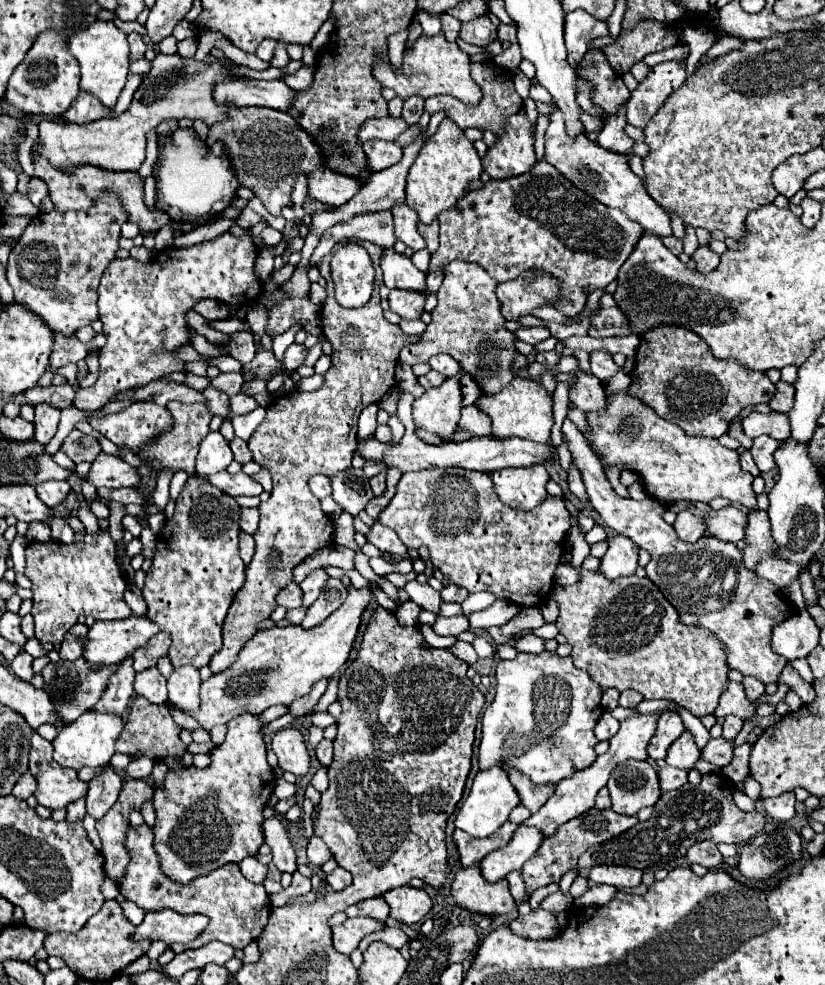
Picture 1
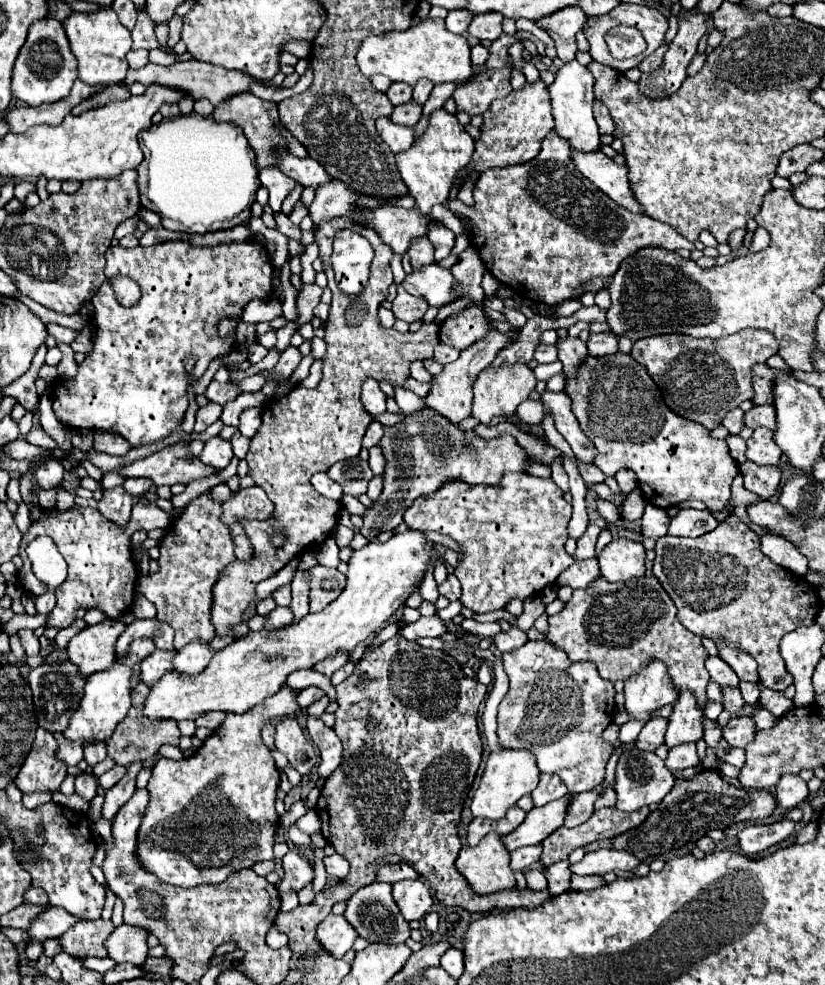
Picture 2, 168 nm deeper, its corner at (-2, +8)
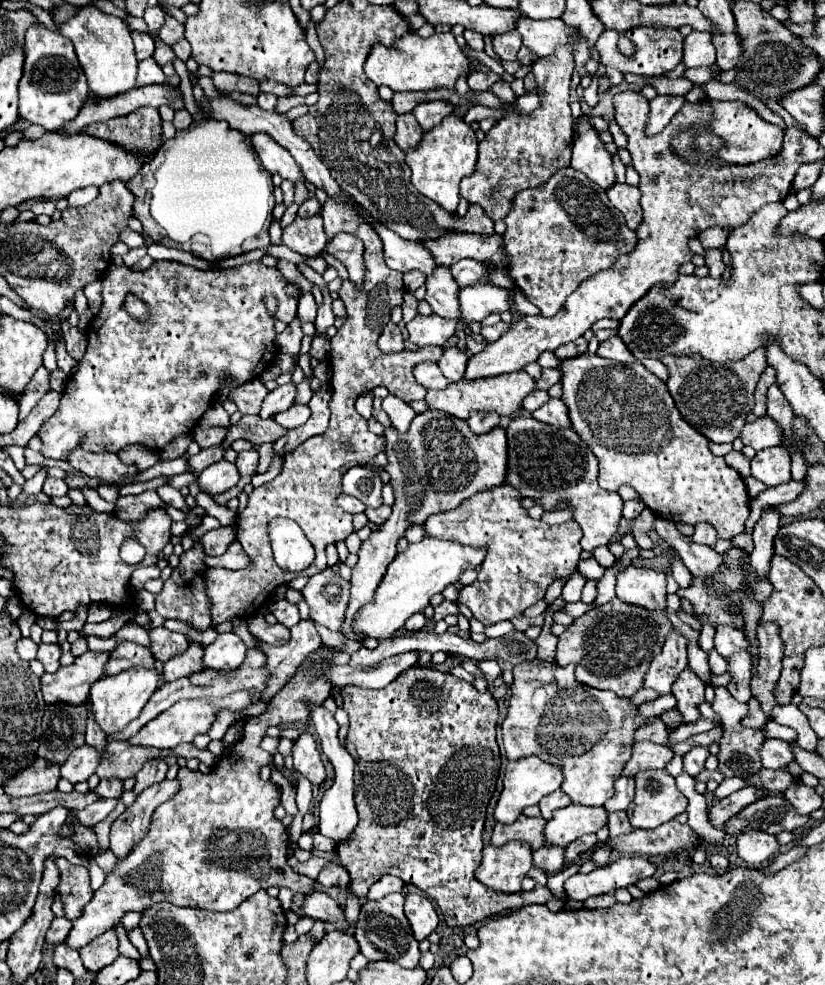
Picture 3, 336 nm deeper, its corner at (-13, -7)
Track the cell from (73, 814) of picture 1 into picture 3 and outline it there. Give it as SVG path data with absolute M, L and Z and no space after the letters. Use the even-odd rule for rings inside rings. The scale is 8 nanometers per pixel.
M101 780L95 792L101 798L119 798L123 794L123 782L121 780Z

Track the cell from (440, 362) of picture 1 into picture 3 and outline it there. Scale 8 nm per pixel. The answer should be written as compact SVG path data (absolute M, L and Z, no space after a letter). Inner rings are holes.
M451 346L451 348L445 348L443 350L443 356L441 360L437 362L443 376L449 380L449 382L457 382L463 378L465 374L465 368L467 368L467 354L459 348L459 346Z

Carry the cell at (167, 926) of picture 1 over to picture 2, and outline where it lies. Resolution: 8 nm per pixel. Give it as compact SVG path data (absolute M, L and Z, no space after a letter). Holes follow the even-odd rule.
M122 923L106 941L110 959L114 959L116 963L128 961L134 965L142 965L142 961L146 961L148 957L148 935L150 931Z

